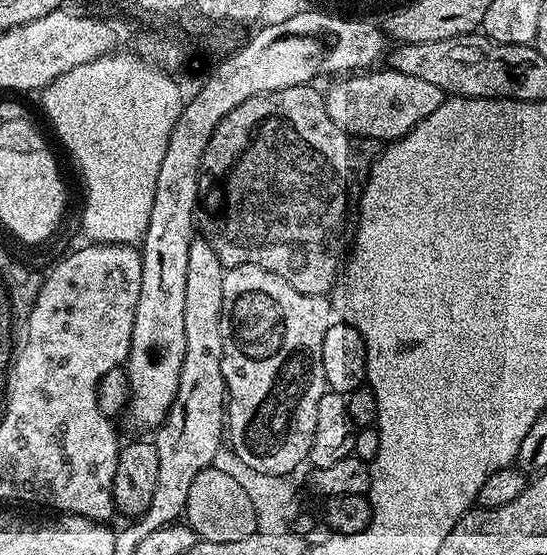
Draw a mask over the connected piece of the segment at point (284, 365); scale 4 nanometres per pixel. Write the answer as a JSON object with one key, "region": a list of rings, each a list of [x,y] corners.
{"region":[[[232,266],[223,276],[223,303],[221,304],[221,344],[223,345],[223,359],[221,372],[223,382],[227,385],[227,399],[225,402],[225,434],[229,439],[229,446],[241,460],[245,460],[250,468],[255,468],[261,473],[293,475],[295,469],[302,462],[306,463],[311,457],[313,432],[317,428],[317,403],[327,390],[325,368],[321,364],[321,344],[325,344],[325,332],[329,332],[333,315],[331,315],[330,297],[321,294],[306,294],[297,292],[293,284],[281,280],[273,272],[265,272],[265,268],[256,266]]]}

